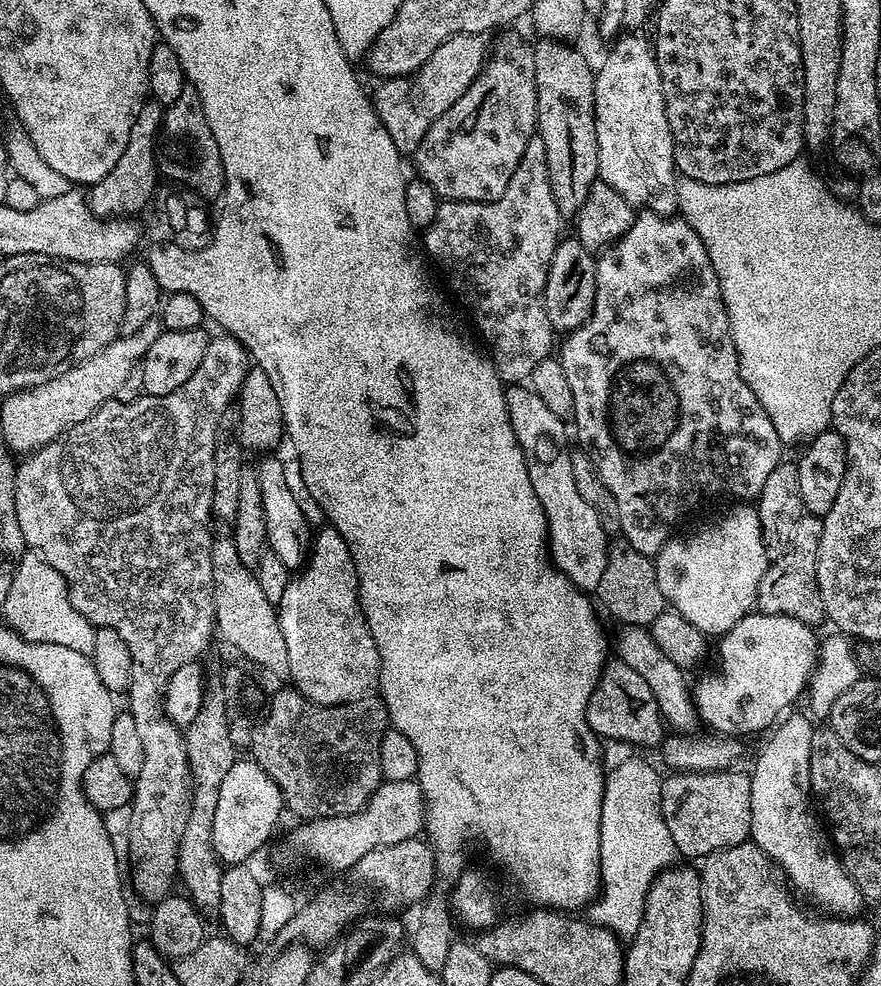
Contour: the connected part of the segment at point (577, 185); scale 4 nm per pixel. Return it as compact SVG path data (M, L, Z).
M540 38L535 41L532 53L534 54L534 82L536 83L536 132L542 138L546 146L546 166L550 174L550 190L554 190L556 205L561 217L575 217L576 211L586 202L586 194L590 194L590 186L597 183L600 171L598 170L598 138L596 137L596 115L594 114L594 82L596 74L593 65L588 65L588 60L573 45L568 42L557 42L547 38Z

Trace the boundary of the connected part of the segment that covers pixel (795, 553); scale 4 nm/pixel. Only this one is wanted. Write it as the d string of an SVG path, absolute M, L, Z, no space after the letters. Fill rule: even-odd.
M804 515L798 518L794 529L794 542L782 554L782 558L771 561L764 572L756 591L755 607L765 616L793 616L809 626L824 624L826 617L822 606L822 594L816 581L816 559L818 546L822 542L824 522L821 517Z

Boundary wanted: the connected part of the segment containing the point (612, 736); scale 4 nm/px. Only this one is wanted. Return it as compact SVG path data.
M619 662L605 664L604 673L600 675L586 706L586 722L590 730L605 741L621 740L636 748L655 749L666 735L666 725L650 686L646 686L646 681L635 670L630 670L630 666Z

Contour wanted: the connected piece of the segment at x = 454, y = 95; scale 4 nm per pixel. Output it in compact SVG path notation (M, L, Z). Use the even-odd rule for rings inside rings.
M483 35L478 36L455 36L450 38L446 42L442 42L442 46L438 46L438 50L434 50L434 54L430 54L430 58L426 58L426 62L422 62L422 66L418 66L416 72L412 72L408 76L393 76L391 78L385 79L383 82L377 83L380 84L376 88L376 96L374 92L374 107L378 118L382 122L382 126L386 126L386 130L390 134L390 138L394 142L396 149L402 154L412 154L415 153L416 148L422 142L422 138L426 134L426 130L430 130L430 126L438 118L442 118L442 114L446 114L446 110L450 110L450 106L454 106L454 102L458 102L458 98L462 98L462 94L466 94L466 90L473 84L476 80L476 75L484 68L486 63L486 48L484 52L484 40Z

